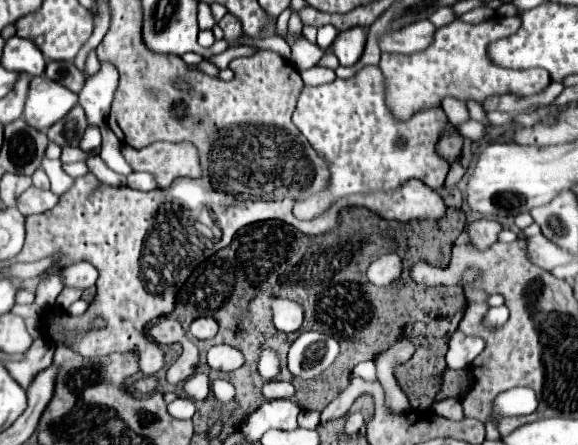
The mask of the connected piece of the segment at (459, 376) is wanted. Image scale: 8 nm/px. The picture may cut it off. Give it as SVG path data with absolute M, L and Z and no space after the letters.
M448 369L444 373L444 383L442 383L442 391L436 395L436 401L444 399L444 397L462 397L468 387L470 387L470 375L468 371L455 371L453 369Z

